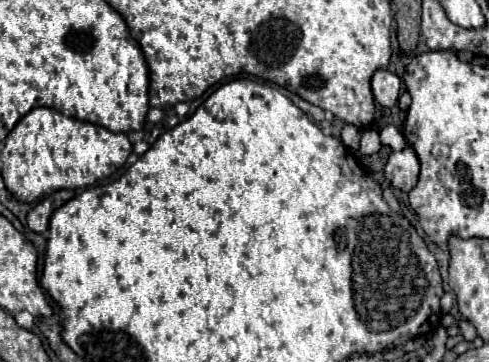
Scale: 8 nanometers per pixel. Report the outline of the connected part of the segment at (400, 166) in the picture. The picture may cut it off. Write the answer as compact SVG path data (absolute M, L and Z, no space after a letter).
M407 145L401 151L389 155L385 165L385 177L389 183L401 191L411 191L419 179L419 159L415 151Z

